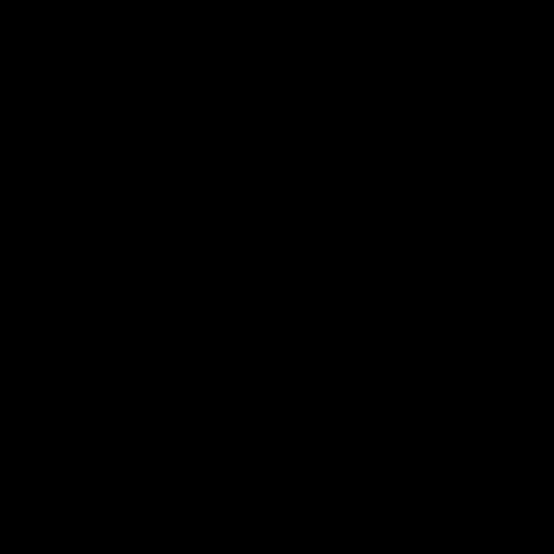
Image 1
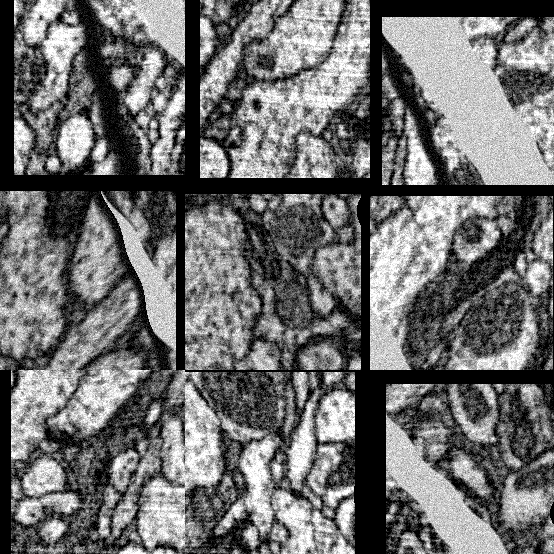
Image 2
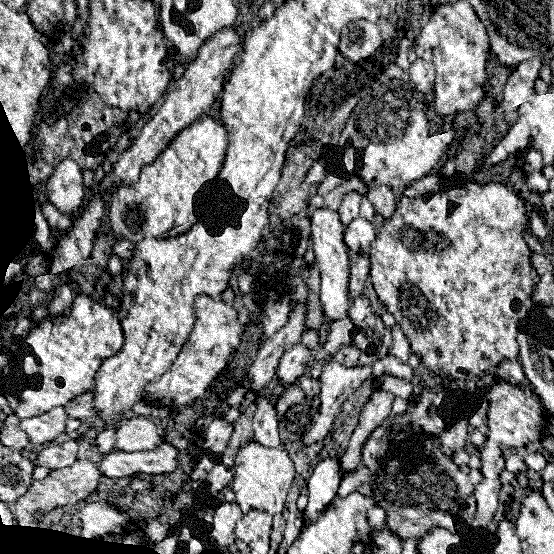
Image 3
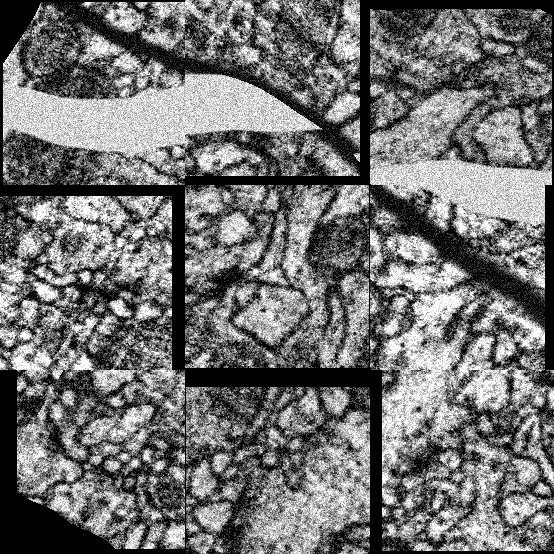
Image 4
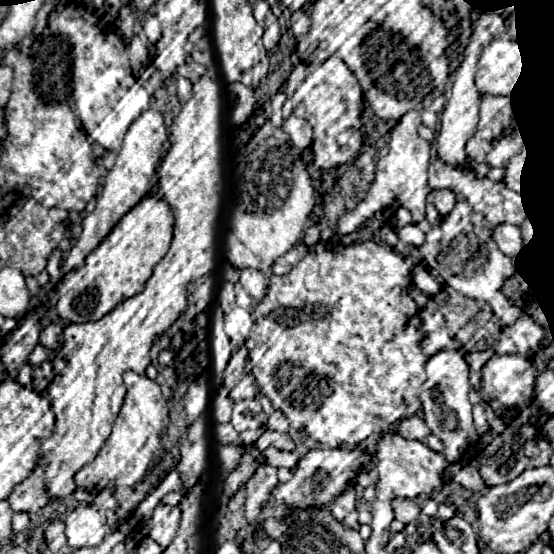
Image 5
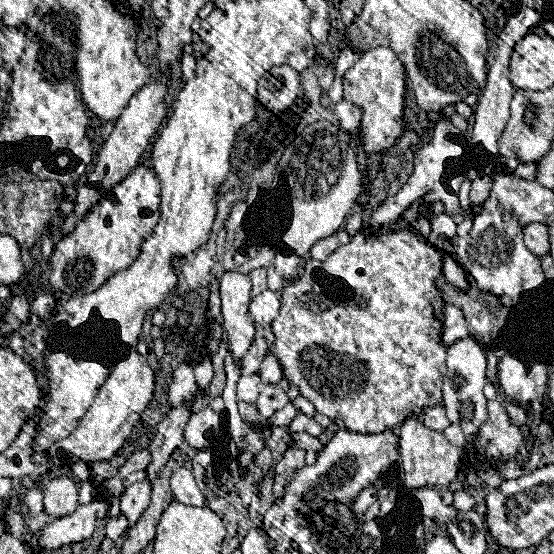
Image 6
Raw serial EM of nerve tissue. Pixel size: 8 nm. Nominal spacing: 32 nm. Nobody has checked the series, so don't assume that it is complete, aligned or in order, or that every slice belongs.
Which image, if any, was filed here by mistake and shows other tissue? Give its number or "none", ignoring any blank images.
4

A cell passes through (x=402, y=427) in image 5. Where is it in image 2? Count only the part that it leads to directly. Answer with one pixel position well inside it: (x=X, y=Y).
(x=431, y=405)

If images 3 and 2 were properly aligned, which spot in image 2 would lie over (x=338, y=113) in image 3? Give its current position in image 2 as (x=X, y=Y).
(x=446, y=324)

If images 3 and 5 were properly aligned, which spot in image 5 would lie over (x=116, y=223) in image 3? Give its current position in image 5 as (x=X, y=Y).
(x=65, y=312)

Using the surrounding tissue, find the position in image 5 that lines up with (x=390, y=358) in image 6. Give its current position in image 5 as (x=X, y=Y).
(x=360, y=369)

